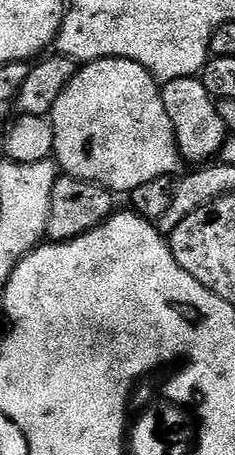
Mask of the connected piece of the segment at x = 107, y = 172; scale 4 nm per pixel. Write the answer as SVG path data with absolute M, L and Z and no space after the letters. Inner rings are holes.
M108 58L83 63L75 71L72 82L64 86L60 98L56 98L48 120L54 125L53 159L59 169L65 175L96 182L115 194L134 194L140 186L144 186L144 182L152 182L152 178L173 177L180 165L178 143L172 130L172 121L164 111L159 81L148 70L144 70L140 62Z

